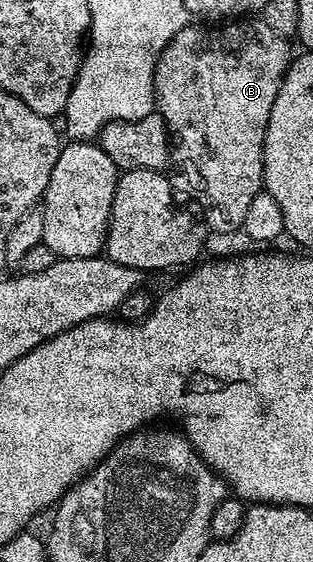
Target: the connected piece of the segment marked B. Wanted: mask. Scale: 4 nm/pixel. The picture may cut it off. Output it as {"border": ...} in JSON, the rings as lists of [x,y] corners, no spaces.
{"border":[[[245,18],[240,22],[225,22],[220,26],[187,26],[165,48],[154,80],[155,104],[169,125],[175,147],[171,164],[193,200],[209,208],[203,220],[217,232],[237,232],[255,196],[263,190],[265,179],[265,135],[271,118],[271,108],[283,86],[285,71],[290,66],[290,41],[275,34],[264,19]]]}

